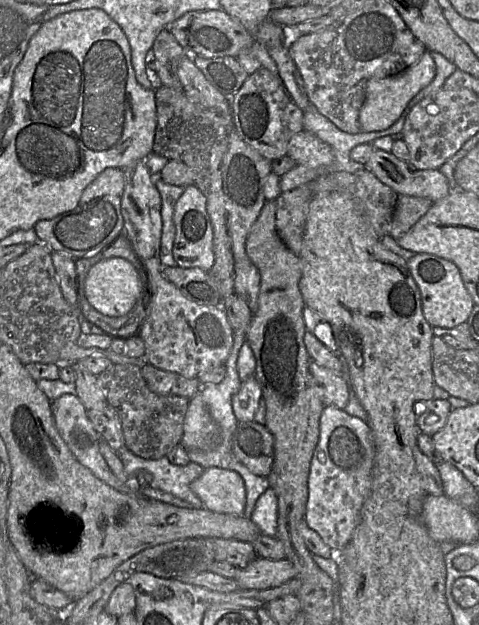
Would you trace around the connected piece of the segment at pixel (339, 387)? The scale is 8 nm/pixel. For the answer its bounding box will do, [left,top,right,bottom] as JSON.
[309,360,349,409]

